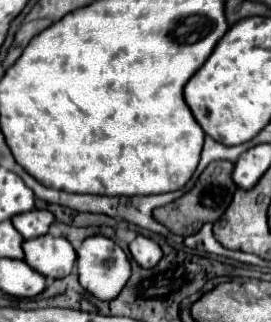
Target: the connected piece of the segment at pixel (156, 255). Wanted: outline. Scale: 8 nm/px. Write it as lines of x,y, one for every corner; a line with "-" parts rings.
138,235
132,243
130,243
130,253
134,257
134,261
144,267
144,269
152,269
158,265
158,261
162,259
162,249
156,241

